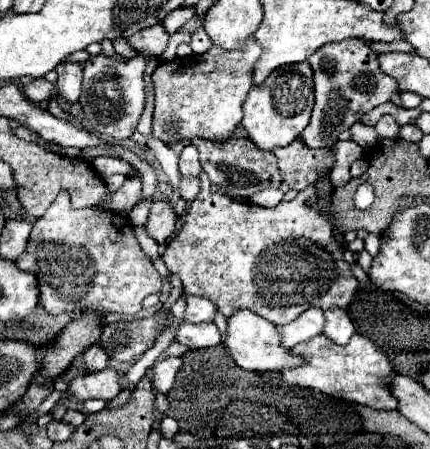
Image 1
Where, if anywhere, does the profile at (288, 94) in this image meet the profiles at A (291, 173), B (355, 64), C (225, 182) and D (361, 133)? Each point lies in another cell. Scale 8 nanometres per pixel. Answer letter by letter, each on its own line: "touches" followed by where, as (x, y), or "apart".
A: touches (284, 146)
B: touches (314, 95)
C: touches (258, 146)
D: apart

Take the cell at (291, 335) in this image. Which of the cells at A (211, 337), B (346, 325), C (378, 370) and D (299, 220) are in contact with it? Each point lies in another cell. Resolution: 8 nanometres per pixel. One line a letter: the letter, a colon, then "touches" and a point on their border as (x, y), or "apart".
A: apart
B: touches (324, 321)
C: touches (307, 340)
D: touches (300, 314)

